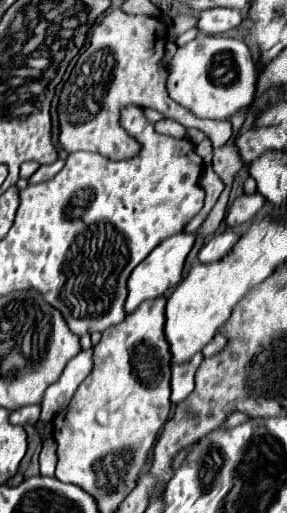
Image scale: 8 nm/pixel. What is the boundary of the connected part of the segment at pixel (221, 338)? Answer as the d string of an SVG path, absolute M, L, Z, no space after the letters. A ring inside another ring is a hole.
M220 331L214 335L214 339L202 349L202 353L206 355L206 357L212 357L212 355L216 355L216 353L220 353L224 347L228 345L228 337L226 335L222 335Z

